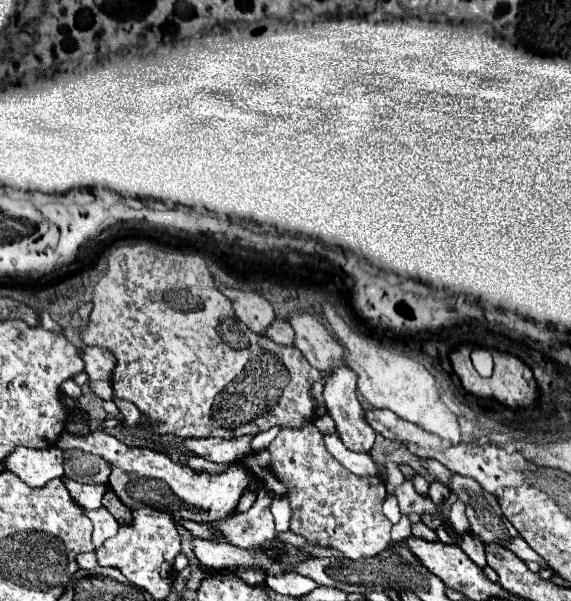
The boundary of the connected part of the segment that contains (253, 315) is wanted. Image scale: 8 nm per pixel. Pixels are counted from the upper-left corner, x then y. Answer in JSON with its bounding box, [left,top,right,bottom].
[217,284,273,334]

